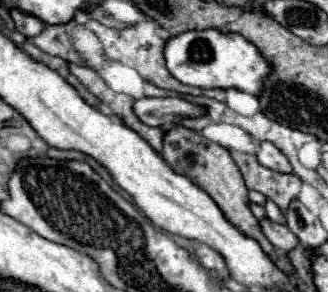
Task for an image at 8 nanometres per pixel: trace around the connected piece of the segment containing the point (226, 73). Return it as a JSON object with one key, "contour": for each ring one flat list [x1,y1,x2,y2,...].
{"contour":[[203,29,203,31,187,31,183,35,171,37,165,45,165,59,167,59,167,69,169,73,179,79,185,85,201,87,201,89,239,89,249,95,259,97,263,93,263,81,271,75,271,63,259,53,259,49,247,41,243,35,235,31,219,31,219,29]]}

